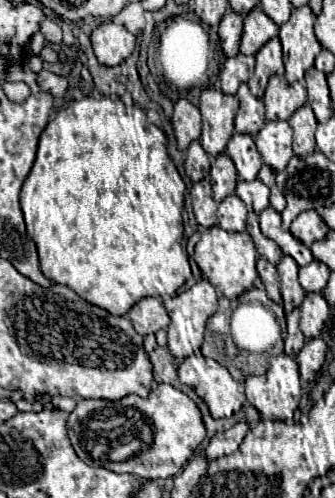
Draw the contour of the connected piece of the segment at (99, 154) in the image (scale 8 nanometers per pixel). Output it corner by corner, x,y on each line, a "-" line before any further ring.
85,97
81,101
71,101
65,109
61,109
55,115
55,119
51,119
47,123
47,127
41,133
41,139
39,139
35,165
33,165
31,173
27,175
23,189
21,189
21,209
23,209
23,215
25,215
27,235
37,245
43,275
47,279
51,279
53,283
59,283
59,285
73,289
79,297
87,299
89,303
93,303
97,307
103,307
111,315
125,315
143,297
171,295
179,287
183,287
185,281
192,276
189,257
187,253
184,253
186,250
181,245
184,234
183,219
181,219
183,199
185,199
185,183
179,177
177,167
167,153
165,133
157,125
151,125
147,121
145,111
139,109
137,105
131,105
127,109
127,105
121,99
109,99
109,97
101,97
101,99

